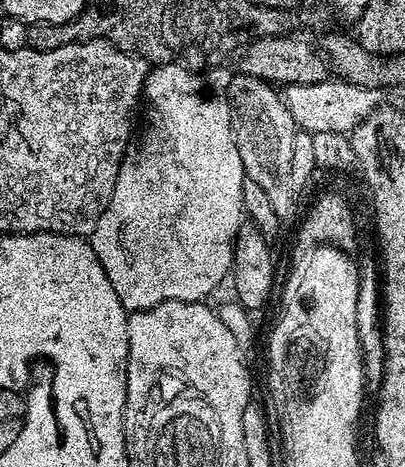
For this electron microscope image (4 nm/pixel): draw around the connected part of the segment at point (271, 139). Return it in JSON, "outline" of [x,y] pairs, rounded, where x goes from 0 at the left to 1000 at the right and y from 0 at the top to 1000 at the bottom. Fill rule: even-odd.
{"outline":[[[612,156],[593,158],[578,158],[565,171],[565,240],[580,310],[590,319],[590,336],[600,336],[605,379],[630,388],[630,396],[640,396],[640,405],[659,413],[659,430],[669,430],[669,448],[679,448],[684,460],[704,465],[721,448],[728,424],[719,396],[719,310],[728,310],[728,285],[738,274],[723,261],[719,242],[704,231],[696,197],[674,178]]]}

